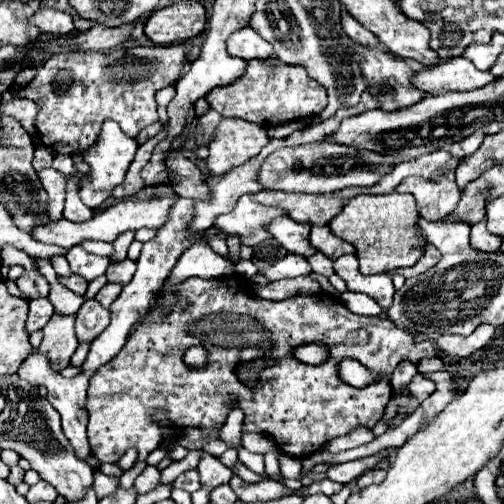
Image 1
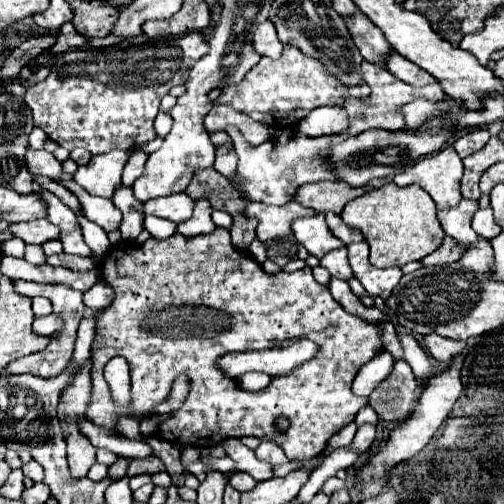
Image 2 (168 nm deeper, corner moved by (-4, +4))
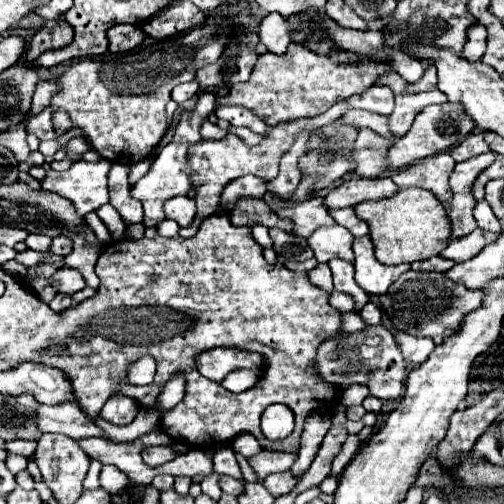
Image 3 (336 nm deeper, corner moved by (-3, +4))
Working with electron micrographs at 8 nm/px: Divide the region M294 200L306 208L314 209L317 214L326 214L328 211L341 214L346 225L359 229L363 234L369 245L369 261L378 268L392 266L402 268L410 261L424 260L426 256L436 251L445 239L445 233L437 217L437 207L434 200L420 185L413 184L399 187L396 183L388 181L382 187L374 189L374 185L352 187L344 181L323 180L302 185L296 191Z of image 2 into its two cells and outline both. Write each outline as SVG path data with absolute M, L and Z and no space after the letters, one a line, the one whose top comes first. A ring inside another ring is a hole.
M323 180L302 185L296 191L294 200L306 208L314 209L317 214L326 214L328 211L341 214L349 201L372 189L374 185L352 187L344 181Z
M388 181L382 187L349 201L341 217L346 225L359 229L363 234L369 245L369 261L378 268L402 268L410 261L424 260L445 239L434 200L416 184L399 187Z

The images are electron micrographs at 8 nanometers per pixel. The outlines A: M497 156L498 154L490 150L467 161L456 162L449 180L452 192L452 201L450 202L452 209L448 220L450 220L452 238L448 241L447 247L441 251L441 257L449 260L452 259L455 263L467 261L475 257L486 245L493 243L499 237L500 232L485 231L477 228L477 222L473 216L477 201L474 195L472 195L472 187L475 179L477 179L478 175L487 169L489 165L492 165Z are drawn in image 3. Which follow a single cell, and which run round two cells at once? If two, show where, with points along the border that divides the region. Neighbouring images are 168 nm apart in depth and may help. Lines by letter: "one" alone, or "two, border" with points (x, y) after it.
A: two, border (476, 228), (462, 237), (452, 238)

